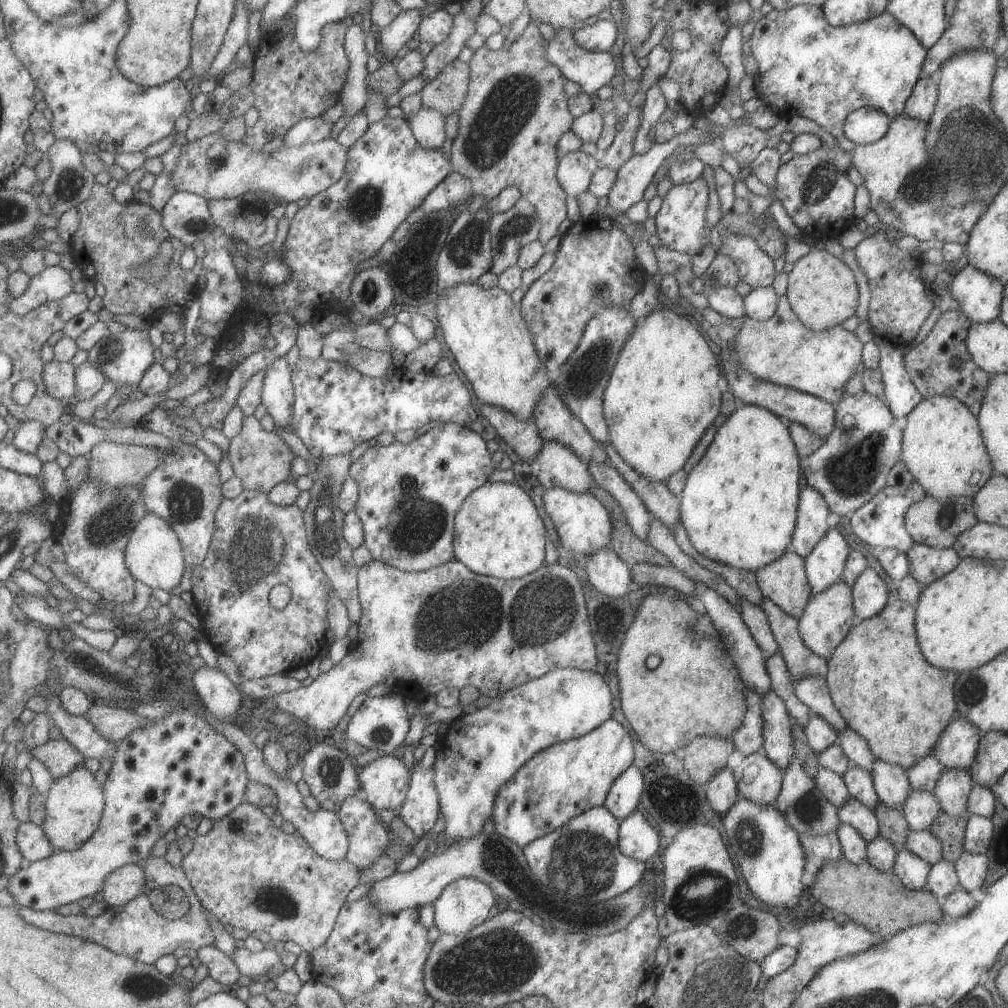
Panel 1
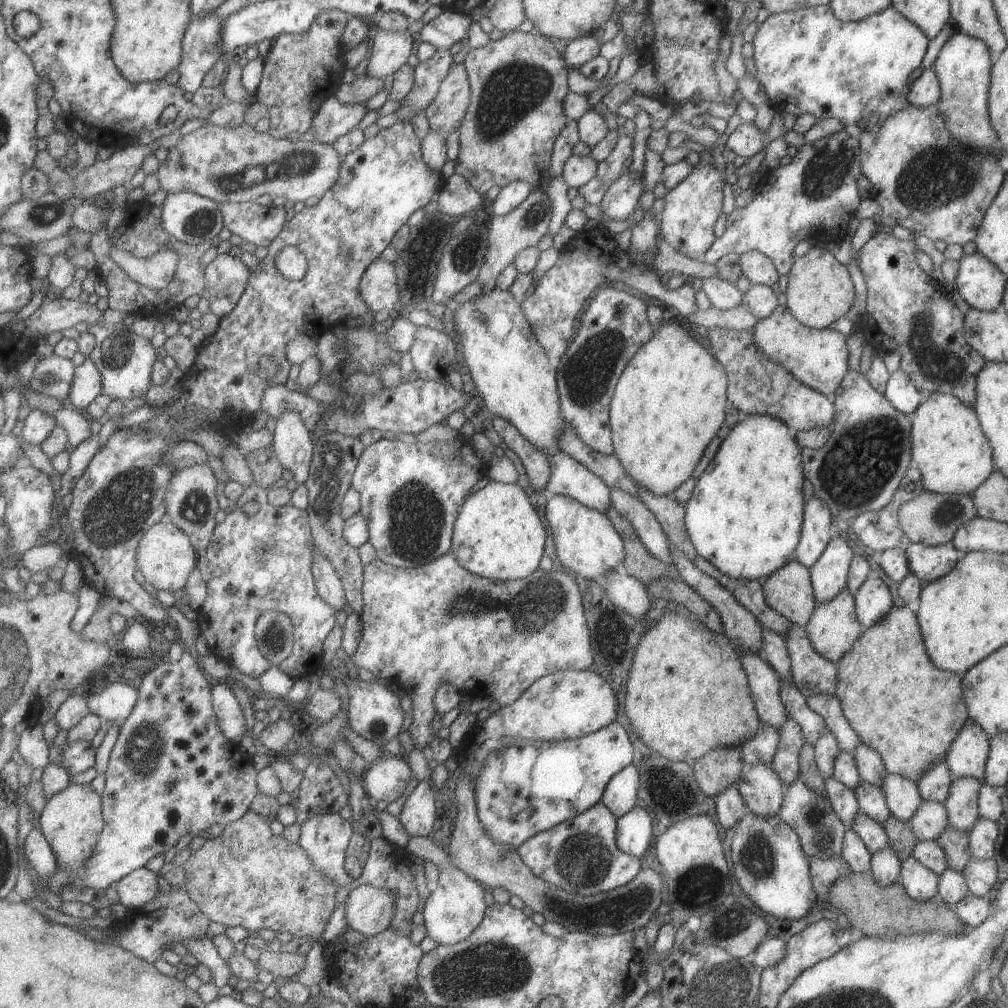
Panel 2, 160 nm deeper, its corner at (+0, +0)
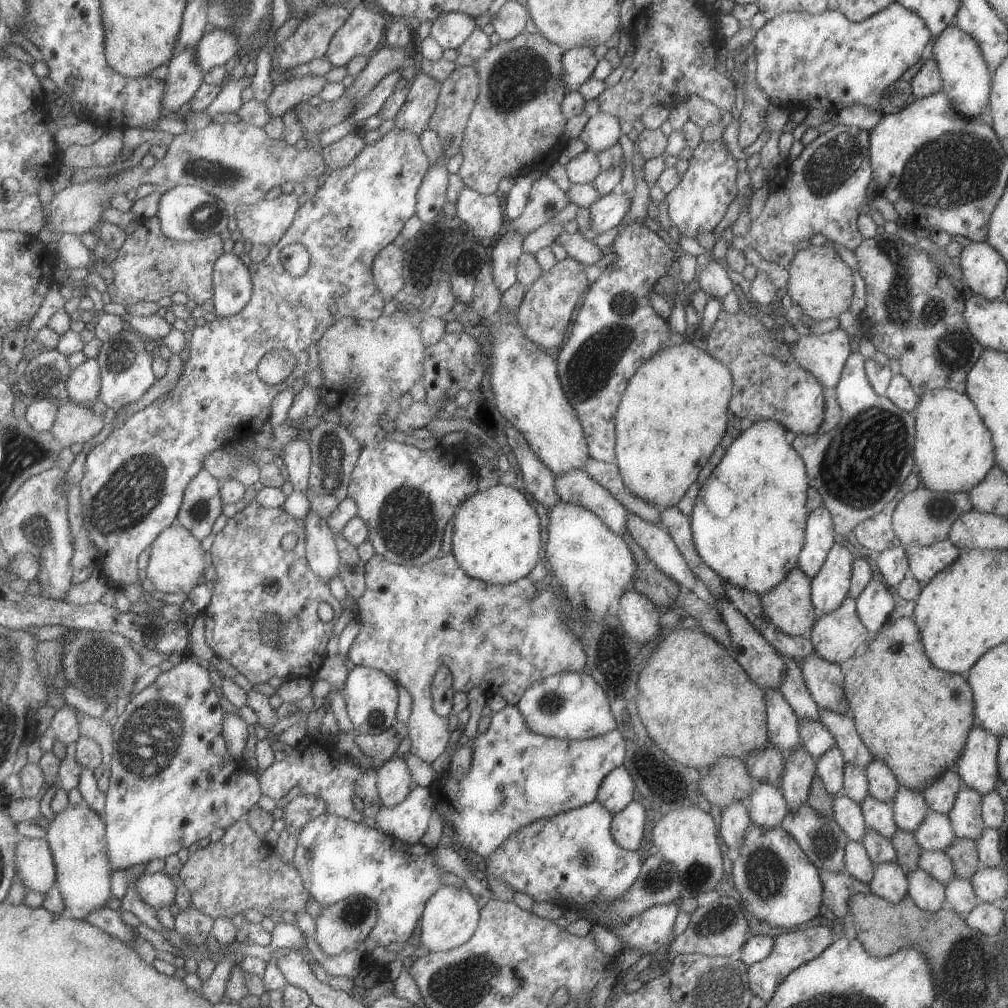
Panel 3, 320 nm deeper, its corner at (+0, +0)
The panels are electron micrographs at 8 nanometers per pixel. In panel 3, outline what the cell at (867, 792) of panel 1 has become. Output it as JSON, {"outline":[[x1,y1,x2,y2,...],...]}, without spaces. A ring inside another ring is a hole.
{"outline":[[867,796,859,805,866,826,880,834,883,838,891,840,898,829,892,815,891,804]]}

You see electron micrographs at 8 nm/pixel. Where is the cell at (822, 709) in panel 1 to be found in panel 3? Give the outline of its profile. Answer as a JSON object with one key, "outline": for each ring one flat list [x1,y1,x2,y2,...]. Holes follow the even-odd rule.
{"outline":[[818,708,818,720,834,738,836,747,842,752,844,762,865,770,873,758,859,738,851,715]]}

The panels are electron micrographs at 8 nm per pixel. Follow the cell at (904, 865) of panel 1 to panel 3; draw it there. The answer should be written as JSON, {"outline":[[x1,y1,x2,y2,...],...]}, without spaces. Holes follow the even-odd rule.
{"outline":[[919,868,906,876,908,882,909,898,922,911,936,913,939,909,947,907,944,895,944,884,937,882,924,870]]}

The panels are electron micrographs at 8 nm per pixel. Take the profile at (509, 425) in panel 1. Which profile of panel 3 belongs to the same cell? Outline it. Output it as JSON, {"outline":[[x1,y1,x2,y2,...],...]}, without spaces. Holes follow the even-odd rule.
{"outline":[[507,427,504,430,506,446,514,454,519,474,525,490,547,509,558,503,558,496,554,487,554,474,533,454,525,437,515,428]]}

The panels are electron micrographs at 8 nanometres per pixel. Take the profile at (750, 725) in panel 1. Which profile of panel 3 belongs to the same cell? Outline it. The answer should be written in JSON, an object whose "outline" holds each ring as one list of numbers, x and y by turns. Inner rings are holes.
{"outline":[[771,744,762,751,753,751,744,760,748,773,755,782,767,781,774,787,779,787,784,762,785,756]]}

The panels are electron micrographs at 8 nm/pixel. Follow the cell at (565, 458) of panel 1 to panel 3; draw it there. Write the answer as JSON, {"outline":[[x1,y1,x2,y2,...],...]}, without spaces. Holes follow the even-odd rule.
{"outline":[[571,469,554,477,554,487,561,502,589,510,617,536,628,534,626,508,584,469]]}

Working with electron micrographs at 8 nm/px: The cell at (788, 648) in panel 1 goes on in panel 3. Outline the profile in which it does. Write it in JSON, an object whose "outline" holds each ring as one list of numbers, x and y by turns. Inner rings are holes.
{"outline":[[813,652,799,666,805,686,819,709,839,714,849,713,842,685,844,676,837,663,823,660]]}

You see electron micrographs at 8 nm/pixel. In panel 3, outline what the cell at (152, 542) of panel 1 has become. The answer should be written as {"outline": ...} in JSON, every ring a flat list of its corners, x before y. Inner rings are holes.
{"outline":[[185,525,166,528,151,546,151,553,146,568,147,577,156,589,163,593,188,595,197,588,201,576,209,576,210,571,205,567,205,550,201,539,198,539]]}

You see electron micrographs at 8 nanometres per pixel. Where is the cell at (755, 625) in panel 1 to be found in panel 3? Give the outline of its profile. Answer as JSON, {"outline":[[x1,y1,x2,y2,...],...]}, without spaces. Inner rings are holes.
{"outline":[[785,659,785,670,781,675,781,684,778,691,789,703,798,719,808,721,818,720,818,706,811,698,804,683,800,666,791,659]]}

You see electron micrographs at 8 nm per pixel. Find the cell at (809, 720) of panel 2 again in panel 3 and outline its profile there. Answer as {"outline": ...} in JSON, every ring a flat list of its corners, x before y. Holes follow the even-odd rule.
{"outline":[[799,719,798,733,802,748,810,754,813,760,817,760,830,748,836,746,834,738,819,720,808,721,807,719]]}

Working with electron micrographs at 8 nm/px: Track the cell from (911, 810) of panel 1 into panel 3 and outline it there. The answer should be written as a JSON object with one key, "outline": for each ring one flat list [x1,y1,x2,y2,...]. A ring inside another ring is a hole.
{"outline":[[931,809,924,814,921,824,913,833,923,851,943,851,956,838,949,817]]}

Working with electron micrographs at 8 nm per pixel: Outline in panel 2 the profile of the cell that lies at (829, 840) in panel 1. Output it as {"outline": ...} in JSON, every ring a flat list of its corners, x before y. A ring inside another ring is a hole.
{"outline":[[831,857,825,860,810,858,808,861,814,893,817,900,824,905,824,897,829,892,829,887,837,879,846,877,851,870,842,857]]}

